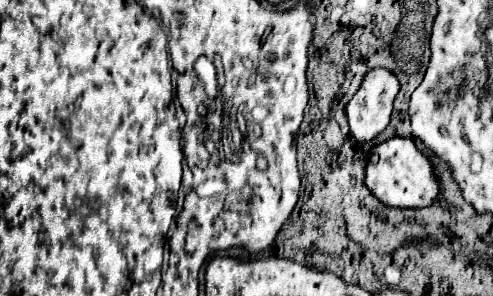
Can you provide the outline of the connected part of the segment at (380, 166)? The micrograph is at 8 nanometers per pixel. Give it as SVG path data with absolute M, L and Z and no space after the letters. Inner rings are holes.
M390 138L372 148L366 158L366 186L382 204L408 210L428 208L442 190L430 158L424 156L410 138Z

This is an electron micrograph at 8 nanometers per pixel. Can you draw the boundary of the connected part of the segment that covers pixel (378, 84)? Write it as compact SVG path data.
M374 68L374 70L370 70L366 74L360 90L348 102L348 108L346 108L348 122L350 122L350 134L354 136L356 142L360 142L360 144L372 142L382 130L388 128L390 114L392 114L392 104L394 104L396 94L398 94L398 80L396 80L396 76L390 70Z

